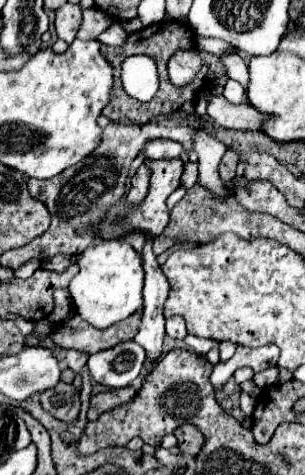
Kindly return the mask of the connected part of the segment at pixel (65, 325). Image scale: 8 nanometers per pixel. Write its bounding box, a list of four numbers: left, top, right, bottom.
[50,312,142,354]

